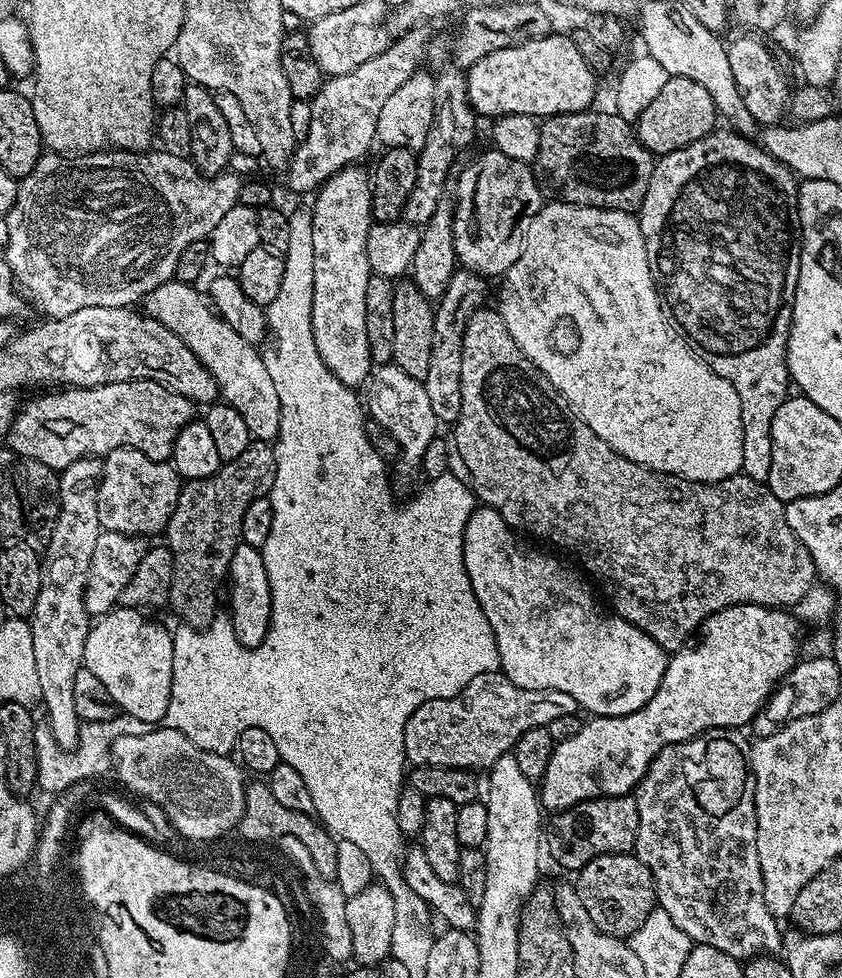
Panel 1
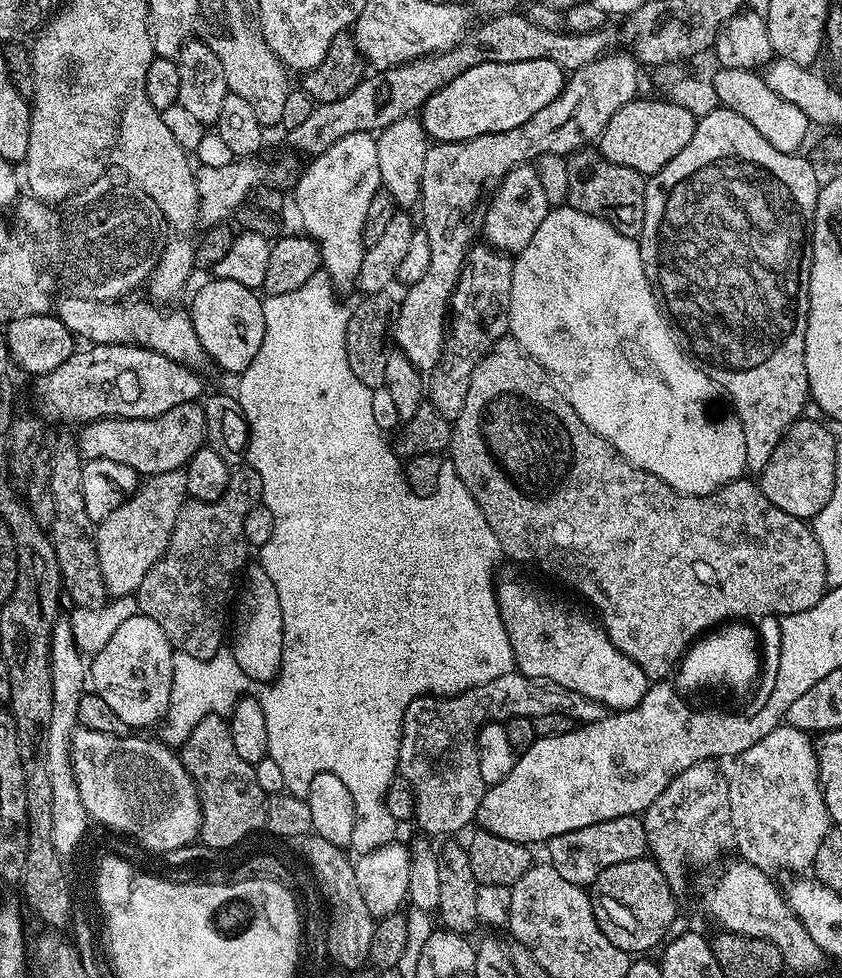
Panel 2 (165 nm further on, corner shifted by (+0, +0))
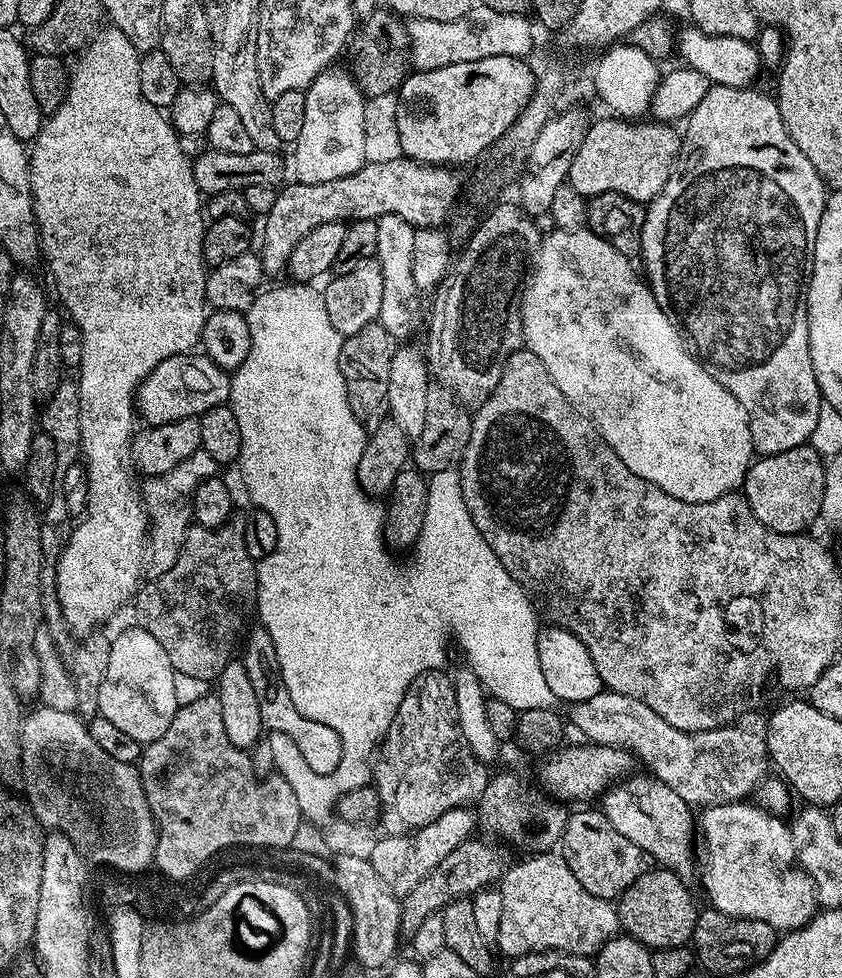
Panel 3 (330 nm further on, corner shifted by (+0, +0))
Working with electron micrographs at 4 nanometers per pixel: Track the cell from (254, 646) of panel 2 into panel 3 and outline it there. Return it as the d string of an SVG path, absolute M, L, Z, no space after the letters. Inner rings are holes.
M257 628L249 636L244 652L240 654L240 659L246 666L246 674L249 675L250 682L253 683L254 694L257 695L258 706L261 707L262 724L265 731L274 734L284 733L287 737L293 738L295 746L301 751L302 758L306 759L310 770L314 770L319 776L333 772L342 760L341 736L332 726L306 718L298 712L281 678L274 642L271 641L268 632L263 628Z

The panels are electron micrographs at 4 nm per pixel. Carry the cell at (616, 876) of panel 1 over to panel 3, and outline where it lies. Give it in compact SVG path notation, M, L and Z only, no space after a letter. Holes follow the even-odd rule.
M663 867L649 869L619 897L617 912L620 915L621 929L653 950L685 947L692 939L694 922L697 921L700 912L684 882L685 879L673 870Z

